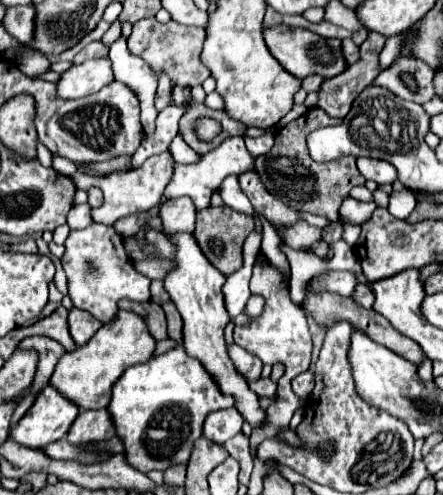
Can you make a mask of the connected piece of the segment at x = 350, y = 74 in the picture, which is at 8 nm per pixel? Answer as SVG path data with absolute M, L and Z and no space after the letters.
M370 32L360 46L362 64L352 64L338 78L330 78L322 82L318 90L318 106L326 114L330 114L332 118L344 118L350 112L350 106L356 100L356 96L366 86L370 86L380 72L376 66L384 42L386 42L384 36Z

